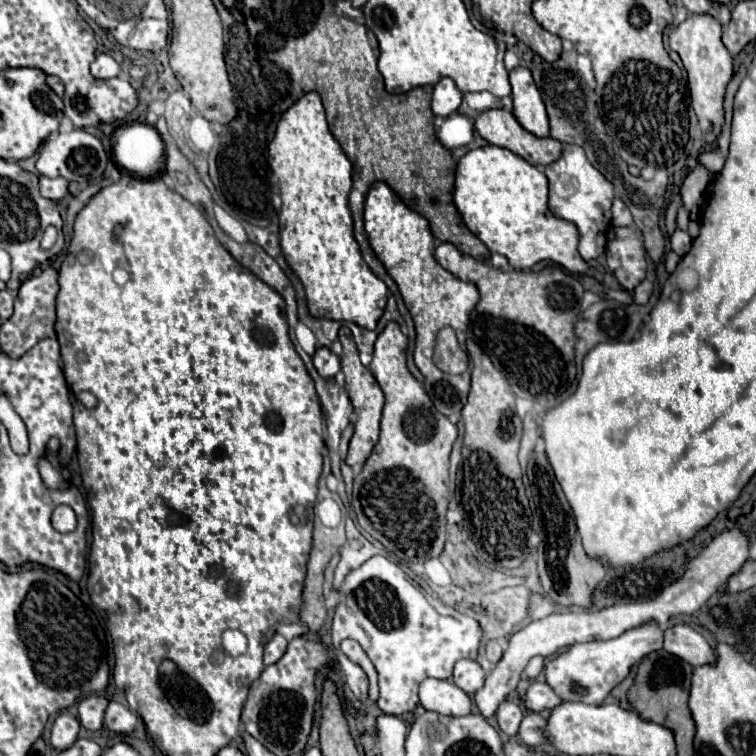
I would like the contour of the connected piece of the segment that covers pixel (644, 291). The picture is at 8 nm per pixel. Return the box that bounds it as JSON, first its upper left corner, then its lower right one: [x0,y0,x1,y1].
[634,280,652,304]

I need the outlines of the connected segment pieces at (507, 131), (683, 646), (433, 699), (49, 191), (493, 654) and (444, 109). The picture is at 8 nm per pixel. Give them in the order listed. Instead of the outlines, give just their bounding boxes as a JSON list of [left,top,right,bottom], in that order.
[[474,108,562,166],[664,624,714,666],[420,678,472,716],[40,176,68,202],[486,640,504,664],[432,78,462,116]]

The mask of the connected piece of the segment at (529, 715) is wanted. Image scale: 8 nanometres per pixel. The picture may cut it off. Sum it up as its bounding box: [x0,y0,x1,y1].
[518,712,546,746]

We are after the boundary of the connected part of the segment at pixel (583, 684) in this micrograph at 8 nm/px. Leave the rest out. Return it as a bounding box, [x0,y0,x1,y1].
[546,622,662,706]

